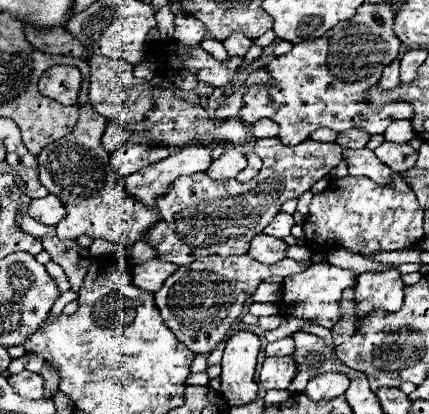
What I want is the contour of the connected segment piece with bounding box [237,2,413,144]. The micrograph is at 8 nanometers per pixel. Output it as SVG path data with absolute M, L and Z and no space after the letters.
M361 4L357 14L331 28L321 40L293 44L291 52L267 62L269 82L253 84L243 94L243 108L237 118L253 124L269 118L279 124L279 138L283 144L299 144L307 140L313 130L327 126L345 132L351 128L365 130L367 134L383 134L395 122L413 116L411 104L393 102L383 108L373 108L363 102L363 94L377 84L383 68L399 56L399 38L393 34L393 10L389 4Z

